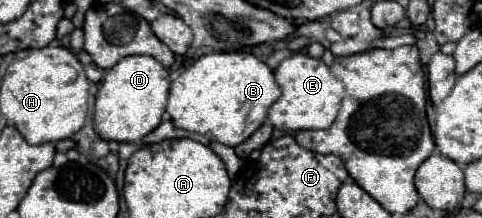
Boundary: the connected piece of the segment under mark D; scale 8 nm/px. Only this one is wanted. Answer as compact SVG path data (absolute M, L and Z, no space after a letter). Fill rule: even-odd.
M128 55L120 59L112 69L106 71L96 97L96 129L102 139L110 141L136 141L154 131L162 113L166 111L166 101L170 93L168 69L150 55Z

